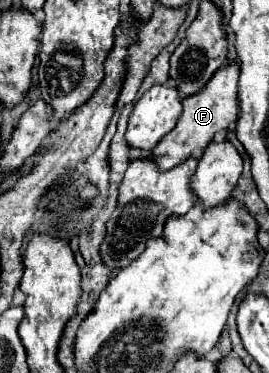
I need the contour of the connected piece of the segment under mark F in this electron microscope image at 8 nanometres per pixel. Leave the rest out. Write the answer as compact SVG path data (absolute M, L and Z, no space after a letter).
M229 63L211 77L211 81L203 87L203 91L199 91L197 95L187 97L183 101L183 113L181 113L175 129L169 135L165 135L151 153L151 159L159 165L159 171L169 171L169 169L177 167L179 163L187 161L189 157L199 159L203 155L205 147L215 139L215 135L219 131L227 129L229 123L233 123L237 119L237 111L239 111L237 77L239 77L239 65Z

